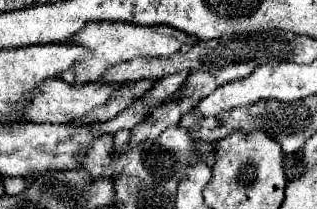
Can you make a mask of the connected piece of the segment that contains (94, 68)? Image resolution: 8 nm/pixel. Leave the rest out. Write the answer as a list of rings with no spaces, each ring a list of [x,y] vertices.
[[[87,23],[85,29],[81,29],[69,43],[85,45],[93,49],[93,57],[89,61],[83,61],[75,65],[75,75],[73,71],[63,73],[63,81],[73,83],[91,83],[99,81],[113,65],[131,61],[135,57],[171,57],[181,49],[181,45],[189,41],[189,35],[183,31],[177,31],[169,25],[153,25],[153,27],[141,27],[141,25],[131,25],[131,23]]]

